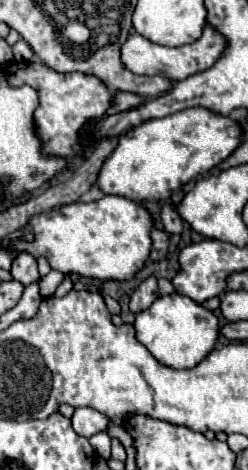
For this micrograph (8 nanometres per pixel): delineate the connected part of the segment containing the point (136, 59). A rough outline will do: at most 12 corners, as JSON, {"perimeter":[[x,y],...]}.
{"perimeter":[[205,28],[197,42],[177,48],[135,32],[121,46],[133,74],[173,82],[211,68],[223,36]]}

